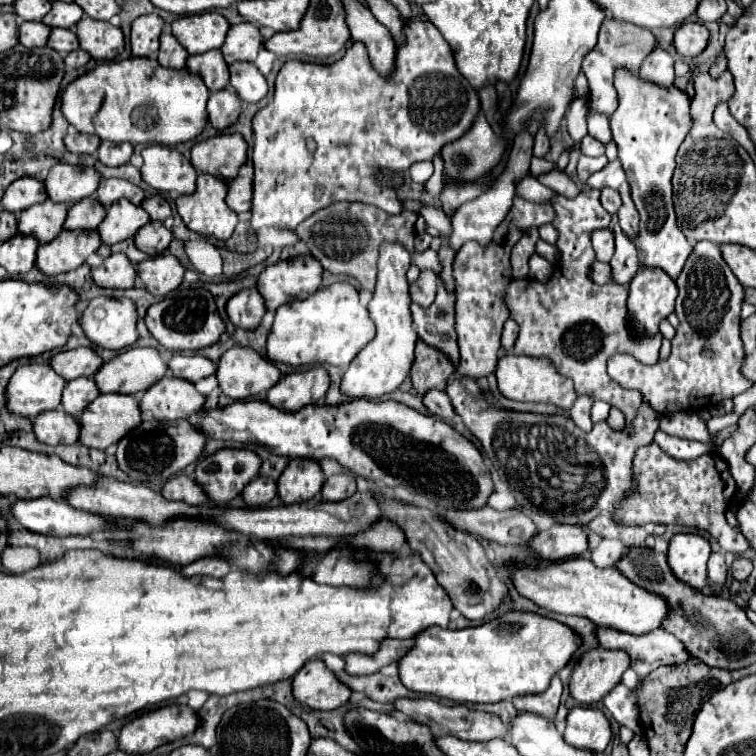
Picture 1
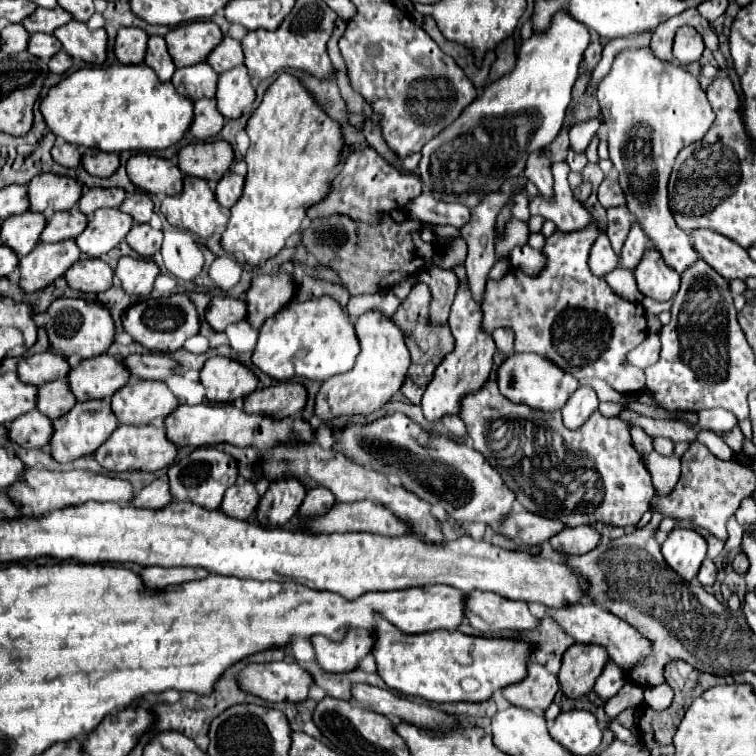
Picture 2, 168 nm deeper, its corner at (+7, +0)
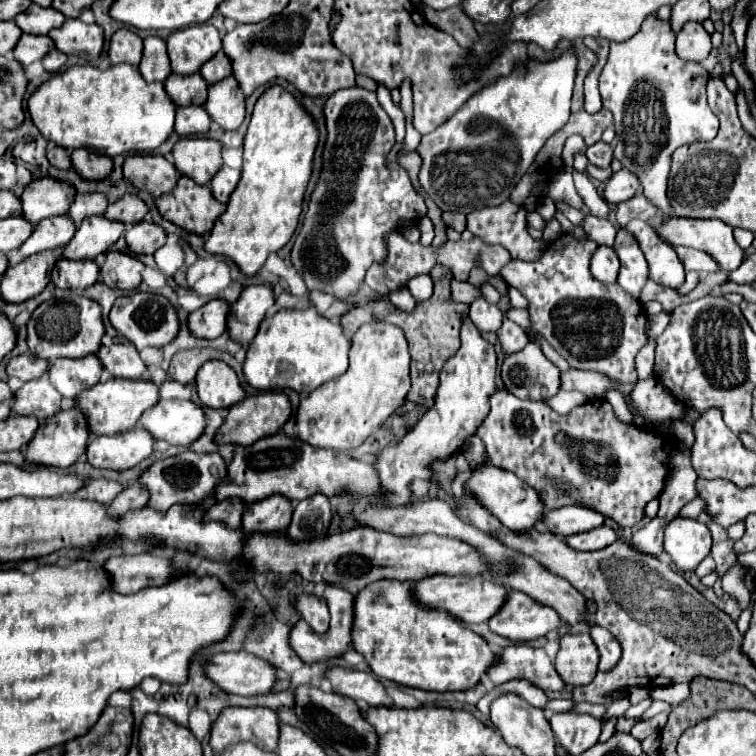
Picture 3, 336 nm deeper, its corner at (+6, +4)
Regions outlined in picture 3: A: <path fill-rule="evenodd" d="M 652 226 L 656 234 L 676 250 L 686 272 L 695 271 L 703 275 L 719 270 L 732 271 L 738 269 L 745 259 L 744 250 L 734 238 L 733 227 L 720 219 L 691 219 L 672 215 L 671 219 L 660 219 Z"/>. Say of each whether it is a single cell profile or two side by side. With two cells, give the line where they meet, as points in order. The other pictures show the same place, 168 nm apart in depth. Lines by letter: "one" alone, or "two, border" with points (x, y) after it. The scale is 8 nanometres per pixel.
A: two, border (673, 247), (685, 245), (704, 250), (716, 261), (721, 269)

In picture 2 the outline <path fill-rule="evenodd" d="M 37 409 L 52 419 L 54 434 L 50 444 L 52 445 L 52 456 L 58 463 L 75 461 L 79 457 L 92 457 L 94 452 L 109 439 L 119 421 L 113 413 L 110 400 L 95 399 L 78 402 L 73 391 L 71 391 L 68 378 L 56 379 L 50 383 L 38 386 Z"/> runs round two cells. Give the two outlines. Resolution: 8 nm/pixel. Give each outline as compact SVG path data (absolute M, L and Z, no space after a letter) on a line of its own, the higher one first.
M68 378L56 379L38 386L37 409L49 419L62 419L77 402Z
M95 399L89 401L77 402L72 409L63 415L62 419L52 420L54 434L50 444L52 445L52 456L58 463L75 461L79 457L92 457L94 452L109 439L119 421L113 413L110 400Z

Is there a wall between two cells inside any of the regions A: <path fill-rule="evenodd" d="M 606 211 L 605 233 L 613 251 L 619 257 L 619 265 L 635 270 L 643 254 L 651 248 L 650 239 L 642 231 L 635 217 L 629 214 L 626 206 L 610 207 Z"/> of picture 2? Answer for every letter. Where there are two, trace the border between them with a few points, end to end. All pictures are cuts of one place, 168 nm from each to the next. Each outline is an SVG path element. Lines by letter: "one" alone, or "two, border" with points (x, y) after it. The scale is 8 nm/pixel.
A: two, border (635, 222), (629, 227), (619, 256)

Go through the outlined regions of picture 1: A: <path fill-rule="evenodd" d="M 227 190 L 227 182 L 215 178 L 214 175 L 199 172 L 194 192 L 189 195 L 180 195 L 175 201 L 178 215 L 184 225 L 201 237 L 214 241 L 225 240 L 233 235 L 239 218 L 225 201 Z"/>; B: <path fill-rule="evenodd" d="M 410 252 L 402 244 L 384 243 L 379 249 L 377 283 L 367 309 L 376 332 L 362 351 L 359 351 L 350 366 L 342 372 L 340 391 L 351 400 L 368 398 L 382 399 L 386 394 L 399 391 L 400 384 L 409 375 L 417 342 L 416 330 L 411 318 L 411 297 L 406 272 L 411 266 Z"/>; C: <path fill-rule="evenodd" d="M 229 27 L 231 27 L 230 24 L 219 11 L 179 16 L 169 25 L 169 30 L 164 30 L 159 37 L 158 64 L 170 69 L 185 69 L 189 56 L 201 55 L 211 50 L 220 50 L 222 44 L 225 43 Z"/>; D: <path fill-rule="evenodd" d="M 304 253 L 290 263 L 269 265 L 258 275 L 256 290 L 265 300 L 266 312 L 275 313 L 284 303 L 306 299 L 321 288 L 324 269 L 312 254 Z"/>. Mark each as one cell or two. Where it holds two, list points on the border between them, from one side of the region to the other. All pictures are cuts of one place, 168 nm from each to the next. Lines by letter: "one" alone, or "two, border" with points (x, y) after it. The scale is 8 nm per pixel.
A: one
B: one
C: two, border (170, 30), (173, 37), (189, 55)
D: one

